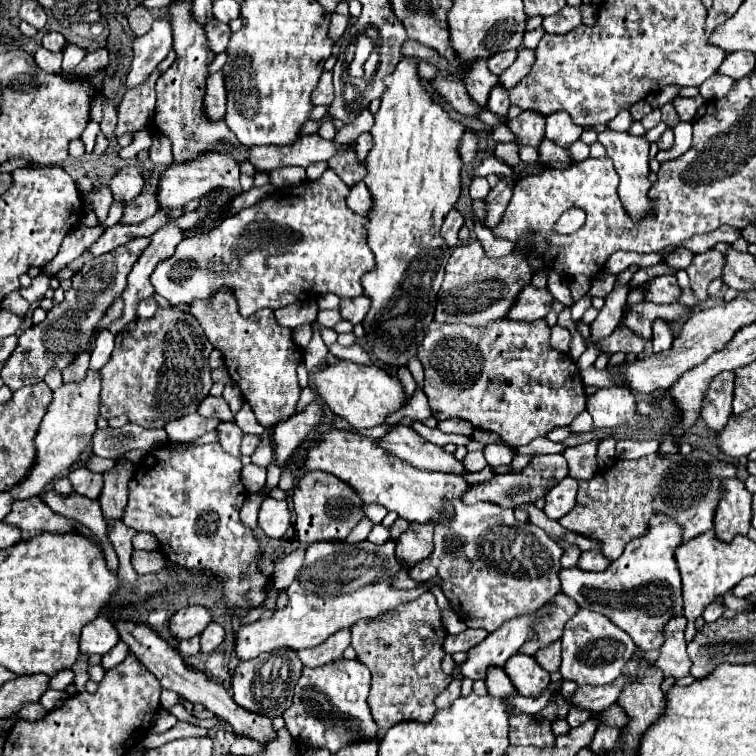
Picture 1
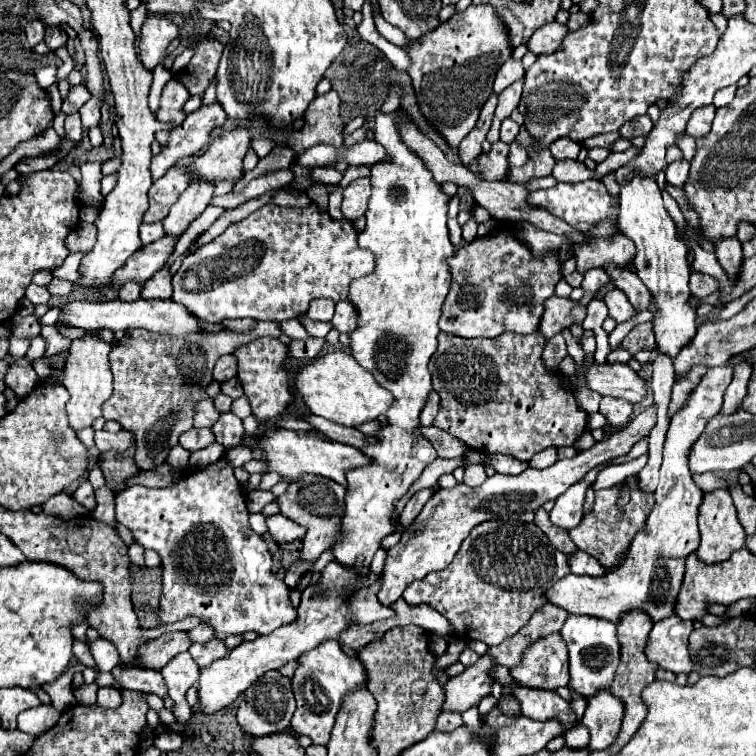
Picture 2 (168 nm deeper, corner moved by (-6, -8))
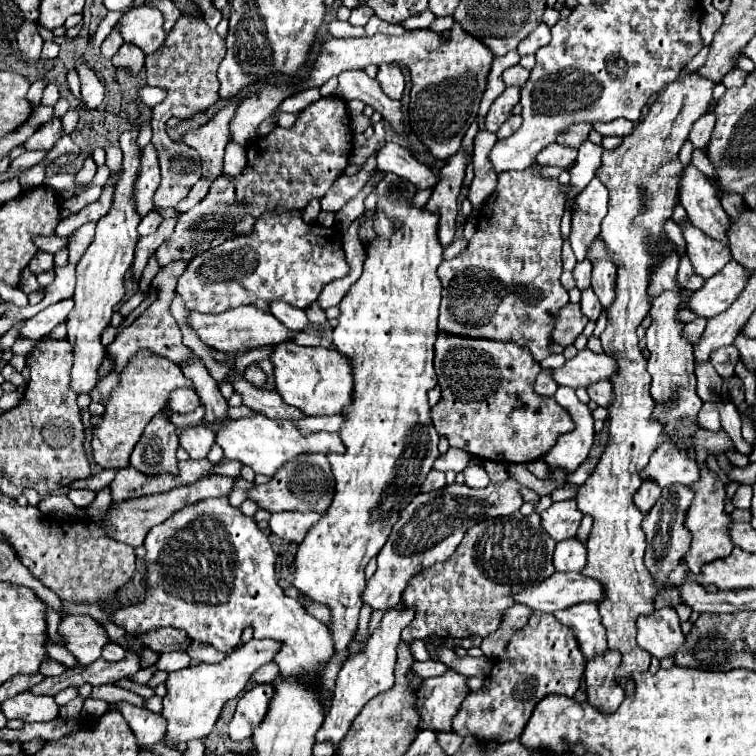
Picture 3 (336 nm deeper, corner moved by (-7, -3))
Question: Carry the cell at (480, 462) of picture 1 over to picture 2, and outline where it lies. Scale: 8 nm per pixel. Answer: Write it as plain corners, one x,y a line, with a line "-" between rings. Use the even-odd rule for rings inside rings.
480,464
466,468
466,474
464,474
464,484
466,486
480,486
484,480
486,480
486,472

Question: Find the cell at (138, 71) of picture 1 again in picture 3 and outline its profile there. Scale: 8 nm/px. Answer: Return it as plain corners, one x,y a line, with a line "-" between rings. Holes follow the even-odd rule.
133,7
129,13
121,17
121,35
125,41
137,45
145,55
161,49
165,43
165,29
163,29
163,15
155,7

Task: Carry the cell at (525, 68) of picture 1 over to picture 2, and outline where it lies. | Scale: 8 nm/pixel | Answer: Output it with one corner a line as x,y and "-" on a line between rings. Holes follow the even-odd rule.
518,80
516,84
508,86
502,94
498,94
498,106
496,106
496,112
494,112
494,120
492,120
492,128
488,132
488,142
494,144
498,142
498,128
502,124
504,118
508,118
512,114
512,110
518,106
520,102
520,96
522,96
522,80

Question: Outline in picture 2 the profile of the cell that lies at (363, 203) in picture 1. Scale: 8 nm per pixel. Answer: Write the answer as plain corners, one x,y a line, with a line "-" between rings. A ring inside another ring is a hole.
358,178
350,182
344,192
342,192
342,204
340,210
346,218
358,218
364,214
364,208
368,204
370,196
370,180
368,178

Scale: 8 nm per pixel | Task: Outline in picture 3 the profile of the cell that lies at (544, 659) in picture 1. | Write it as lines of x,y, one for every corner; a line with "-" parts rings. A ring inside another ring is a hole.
533,613
529,623
517,631
503,657
493,661
491,675
479,693
469,693
453,719
453,731
475,735
481,741
513,741
521,737
533,707
549,693
573,697
585,671
585,659
569,627
563,627
553,613

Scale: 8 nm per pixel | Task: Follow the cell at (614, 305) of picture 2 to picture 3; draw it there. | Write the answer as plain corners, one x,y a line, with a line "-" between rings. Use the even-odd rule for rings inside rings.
597,259
597,261
591,261
591,263
593,263
591,289
599,297
601,305
607,309
607,307
613,305
613,295
615,295
613,293
613,283
617,281
617,269
607,259

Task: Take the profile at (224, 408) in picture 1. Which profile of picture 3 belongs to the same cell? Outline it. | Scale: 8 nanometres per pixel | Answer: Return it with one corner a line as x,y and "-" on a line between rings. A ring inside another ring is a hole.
175,389
169,397
169,407
175,413
193,413
199,405
199,395
193,389

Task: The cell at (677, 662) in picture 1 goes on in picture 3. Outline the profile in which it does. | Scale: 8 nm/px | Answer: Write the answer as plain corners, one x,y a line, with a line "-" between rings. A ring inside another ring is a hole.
657,609
649,617
637,619
637,643
657,659
673,657
685,643
681,621
675,609

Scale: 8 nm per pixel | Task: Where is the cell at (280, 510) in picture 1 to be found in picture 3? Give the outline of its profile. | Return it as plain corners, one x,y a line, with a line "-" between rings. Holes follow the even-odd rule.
285,511
285,513
273,513
269,519
269,529
291,542
301,543
313,523
321,519
319,513
299,513
299,511

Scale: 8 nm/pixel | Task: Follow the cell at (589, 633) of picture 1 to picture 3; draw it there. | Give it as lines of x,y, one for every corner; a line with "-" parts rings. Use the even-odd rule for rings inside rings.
579,603
563,611
555,611
555,617
573,631
585,661
605,655
607,651
607,631
601,623
601,615
595,603

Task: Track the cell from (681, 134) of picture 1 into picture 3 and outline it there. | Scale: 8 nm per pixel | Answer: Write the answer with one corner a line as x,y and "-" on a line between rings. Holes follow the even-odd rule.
681,219
675,223
679,225
679,229
687,241
687,255
689,255
697,275
707,279
707,277
715,275
717,271
721,271
725,263
729,263
731,253
721,241
707,237
701,229
693,227
689,223
689,219

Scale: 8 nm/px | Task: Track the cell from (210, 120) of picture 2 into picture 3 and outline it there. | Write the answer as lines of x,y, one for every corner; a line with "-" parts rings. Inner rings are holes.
149,143
141,157
141,171
135,185
135,199
137,199
137,211
141,217
145,217
153,209
153,193
159,187
159,163
157,163
157,149
153,143

